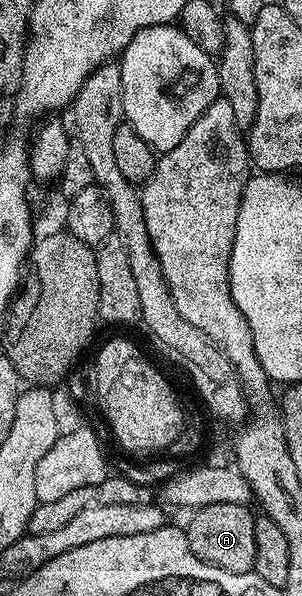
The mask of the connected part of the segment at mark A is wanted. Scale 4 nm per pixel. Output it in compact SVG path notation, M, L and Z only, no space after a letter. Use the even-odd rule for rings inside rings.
M216 502L212 506L204 506L197 509L193 513L194 516L190 520L190 525L185 525L184 531L186 534L186 544L192 550L192 554L196 554L201 558L205 564L211 564L214 568L223 568L225 572L231 572L232 574L240 574L241 572L250 574L254 570L254 559L256 558L256 526L254 525L256 516L255 513L250 513L251 509L245 504L233 504L232 502Z

